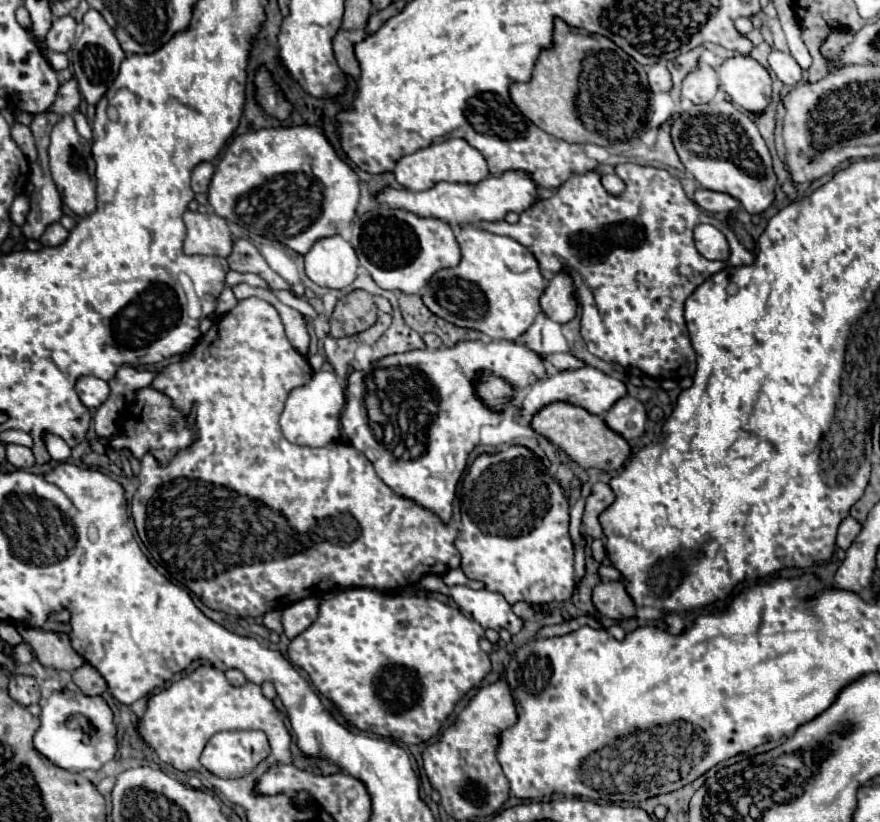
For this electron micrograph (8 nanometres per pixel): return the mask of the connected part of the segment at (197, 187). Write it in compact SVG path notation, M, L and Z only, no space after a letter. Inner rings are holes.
M202 162L192 172L192 190L194 192L206 192L210 186L210 178L214 174L214 166L210 162Z

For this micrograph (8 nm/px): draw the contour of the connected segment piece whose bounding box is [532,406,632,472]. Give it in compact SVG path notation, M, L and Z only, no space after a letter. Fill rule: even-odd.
M570 406L568 410L574 410L574 422L572 418L568 418L568 422L564 422L564 414L536 414L532 420L532 428L542 434L544 438L548 438L550 442L558 444L576 464L580 464L582 468L598 468L598 470L620 470L626 462L626 458L630 456L630 444L616 434L614 430L610 430L606 426L606 422L600 416L594 416L578 406Z

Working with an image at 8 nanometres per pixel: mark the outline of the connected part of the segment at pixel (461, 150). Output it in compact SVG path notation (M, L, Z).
M448 138L444 142L432 144L428 148L422 148L410 156L404 156L398 160L396 164L396 180L400 186L404 186L406 190L412 192L422 192L422 190L430 190L434 184L446 180L446 182L464 182L464 184L476 184L480 180L484 180L490 172L486 166L484 156L470 146L466 140L462 138Z

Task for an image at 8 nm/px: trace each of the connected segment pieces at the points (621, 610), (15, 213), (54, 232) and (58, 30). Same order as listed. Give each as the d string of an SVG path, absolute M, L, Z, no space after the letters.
M624 580L600 582L594 588L592 602L600 614L604 614L612 620L630 620L636 616L636 610L638 610L634 600L626 592Z
M24 194L16 196L14 202L12 202L12 208L10 208L10 218L12 218L12 222L14 222L16 226L22 226L22 224L26 222L26 214L28 214L28 210L30 210L28 196L24 196Z
M54 222L54 224L50 224L50 226L46 228L46 232L42 234L40 244L42 244L42 246L58 246L58 244L62 244L66 238L68 238L68 230L66 230L60 222Z
M72 16L56 18L50 32L46 34L46 46L54 52L68 52L76 38L78 22Z

